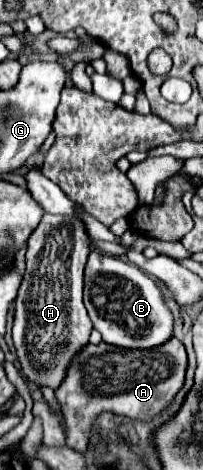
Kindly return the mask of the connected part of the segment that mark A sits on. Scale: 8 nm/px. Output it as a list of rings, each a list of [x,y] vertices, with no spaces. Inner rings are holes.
[[[176,337],[150,351],[132,351],[108,343],[88,343],[86,349],[76,353],[72,365],[68,365],[64,383],[60,383],[60,387],[54,391],[68,425],[66,445],[84,453],[92,421],[102,411],[116,411],[118,415],[126,415],[130,419],[150,419],[158,415],[180,391],[184,373],[186,349]]]

